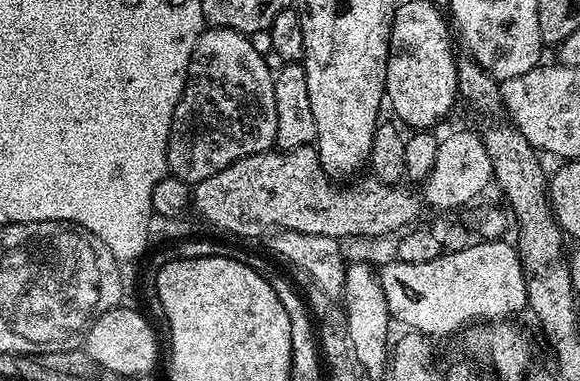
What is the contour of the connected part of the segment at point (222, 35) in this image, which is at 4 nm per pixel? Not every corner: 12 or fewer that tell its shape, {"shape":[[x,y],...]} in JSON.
{"shape":[[206,27],[173,111],[187,185],[277,142],[274,69]]}

